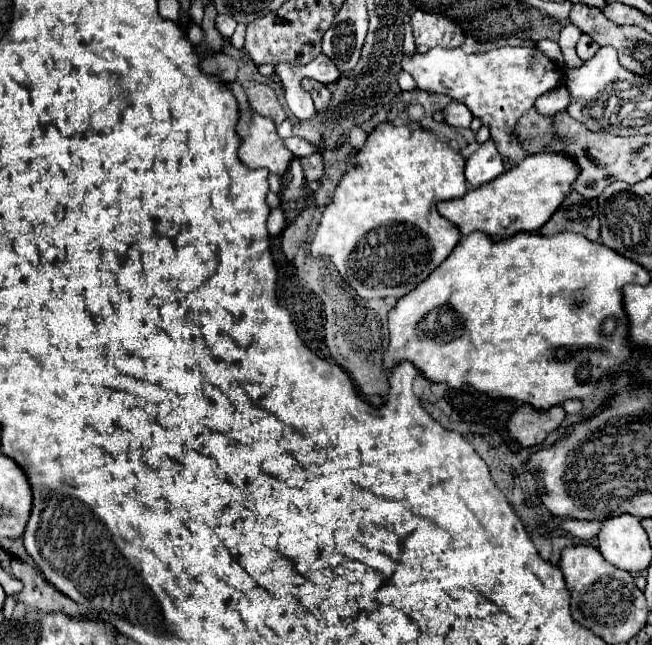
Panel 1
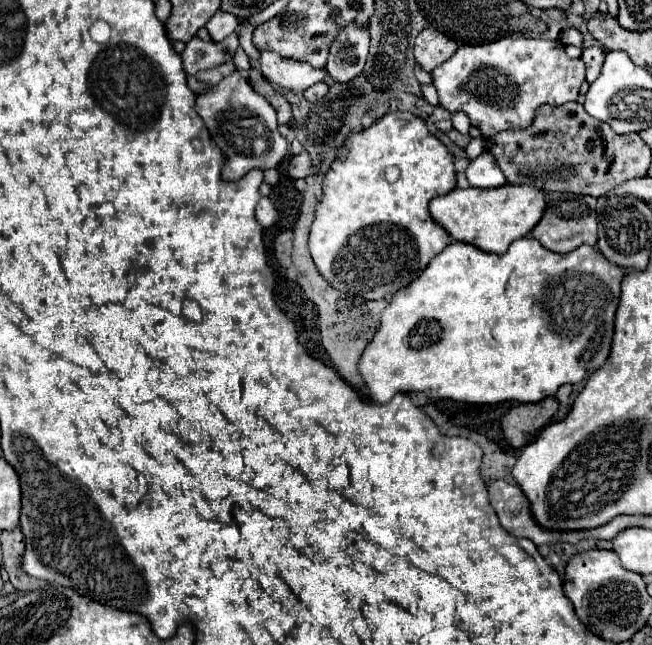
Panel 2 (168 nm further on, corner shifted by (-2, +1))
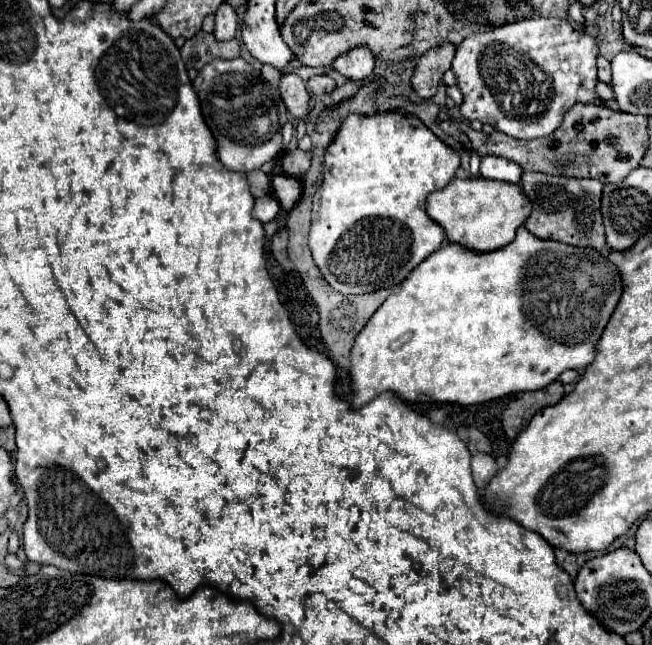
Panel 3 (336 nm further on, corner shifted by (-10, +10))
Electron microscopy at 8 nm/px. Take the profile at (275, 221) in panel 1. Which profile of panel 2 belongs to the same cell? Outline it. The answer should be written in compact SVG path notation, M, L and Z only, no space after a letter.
M262 198L258 208L256 208L256 220L264 226L264 228L270 228L276 224L278 220L278 212L274 208L274 204L270 202L270 198Z

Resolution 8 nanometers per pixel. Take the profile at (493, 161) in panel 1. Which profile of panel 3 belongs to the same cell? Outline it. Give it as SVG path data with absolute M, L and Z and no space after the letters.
M482 157L480 175L484 179L496 179L506 183L518 183L522 169L514 161L506 161L504 157Z

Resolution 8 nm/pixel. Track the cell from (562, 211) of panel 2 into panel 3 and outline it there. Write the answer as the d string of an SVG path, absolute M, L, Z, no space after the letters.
M524 171L520 179L522 193L532 203L532 213L524 221L524 227L540 237L568 243L574 247L592 247L598 253L606 253L606 237L600 213L600 195L602 183L594 179L576 179L576 177L552 177L536 171Z

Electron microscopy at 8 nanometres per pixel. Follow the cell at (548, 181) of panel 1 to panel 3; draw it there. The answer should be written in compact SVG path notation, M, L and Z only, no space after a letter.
M454 179L444 189L434 191L426 199L426 213L432 221L436 221L450 243L458 243L474 253L496 251L514 241L514 231L526 221L530 215L530 201L520 193L520 185L490 181L490 179Z

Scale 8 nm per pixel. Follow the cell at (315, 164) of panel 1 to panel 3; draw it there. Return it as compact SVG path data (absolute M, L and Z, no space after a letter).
M294 149L294 151L288 151L284 153L282 157L282 171L290 177L300 177L304 175L308 169L310 169L310 159L312 159L312 153L310 151L302 151L302 149Z

